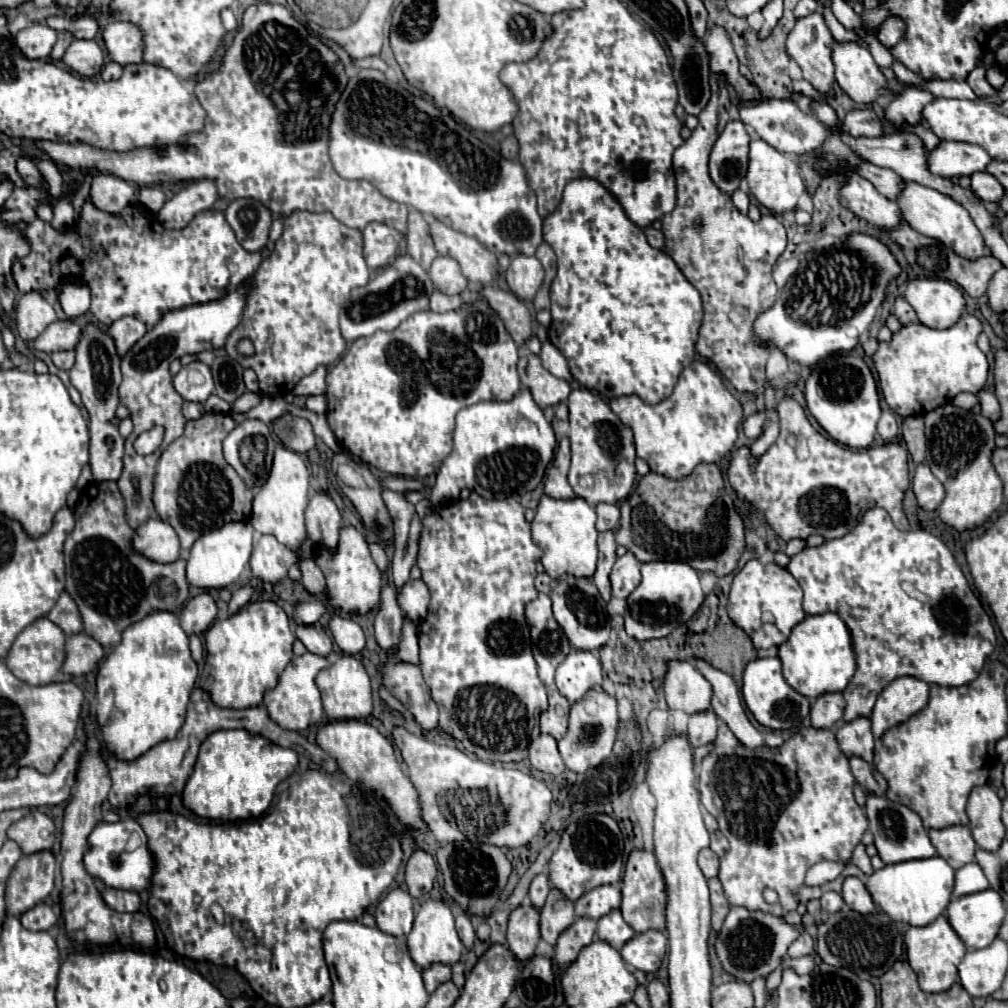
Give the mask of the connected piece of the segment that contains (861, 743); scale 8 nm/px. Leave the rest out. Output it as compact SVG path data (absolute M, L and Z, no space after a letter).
M856 718L852 722L842 724L842 728L838 730L838 744L842 748L842 752L846 754L846 750L854 756L860 756L866 762L872 762L874 756L874 738L872 738L872 730L870 730L870 720L868 718Z

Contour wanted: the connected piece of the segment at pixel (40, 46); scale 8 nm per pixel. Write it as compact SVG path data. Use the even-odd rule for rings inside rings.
M34 22L16 34L16 44L26 58L46 60L52 52L56 36L58 36L58 32L54 28L50 28L48 24Z

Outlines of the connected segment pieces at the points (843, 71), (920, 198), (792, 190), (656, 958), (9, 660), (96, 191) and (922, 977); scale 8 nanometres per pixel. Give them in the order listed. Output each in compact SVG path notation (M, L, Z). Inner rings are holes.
M850 42L832 46L832 60L836 66L836 82L858 104L872 104L880 96L888 96L888 80L880 72L872 54Z
M906 182L906 188L902 190L898 204L900 204L902 212L904 212L904 220L916 232L946 244L960 258L978 260L982 256L990 256L990 248L984 244L984 238L982 238L980 230L976 228L976 224L972 222L968 210L962 208L952 198L948 198L948 196L944 196L944 194L932 190L932 188L926 188L926 186L920 186L920 184L914 184L914 182Z
M762 138L750 140L750 160L748 160L746 180L748 180L750 192L756 196L756 200L776 214L794 210L798 196L804 192L804 180L800 176L800 168L796 164L796 160L792 156L788 156L786 152L780 152L774 146L766 144Z
M648 930L628 940L620 954L632 968L642 972L656 972L666 956L666 944L668 938L662 932Z
M38 618L14 640L10 652L4 658L4 664L10 668L10 672L14 672L14 676L34 686L58 682L64 678L64 674L60 672L60 666L64 662L64 640L64 632L54 622L50 622L48 618Z
M98 174L92 180L90 188L90 200L100 210L118 214L128 204L136 202L136 190L130 182L112 176L112 174Z
M940 916L932 924L922 926L922 928L908 928L906 936L904 936L904 944L906 944L908 962L914 968L918 982L920 982L920 988L924 992L944 992L954 982L958 982L956 968L958 968L962 956L966 954L966 946L958 938L958 934L952 930L946 916Z

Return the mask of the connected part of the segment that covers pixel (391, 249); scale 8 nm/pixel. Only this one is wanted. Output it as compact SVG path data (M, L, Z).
M372 222L362 230L362 234L364 234L364 258L372 270L386 266L396 256L396 248L402 234L392 226Z

